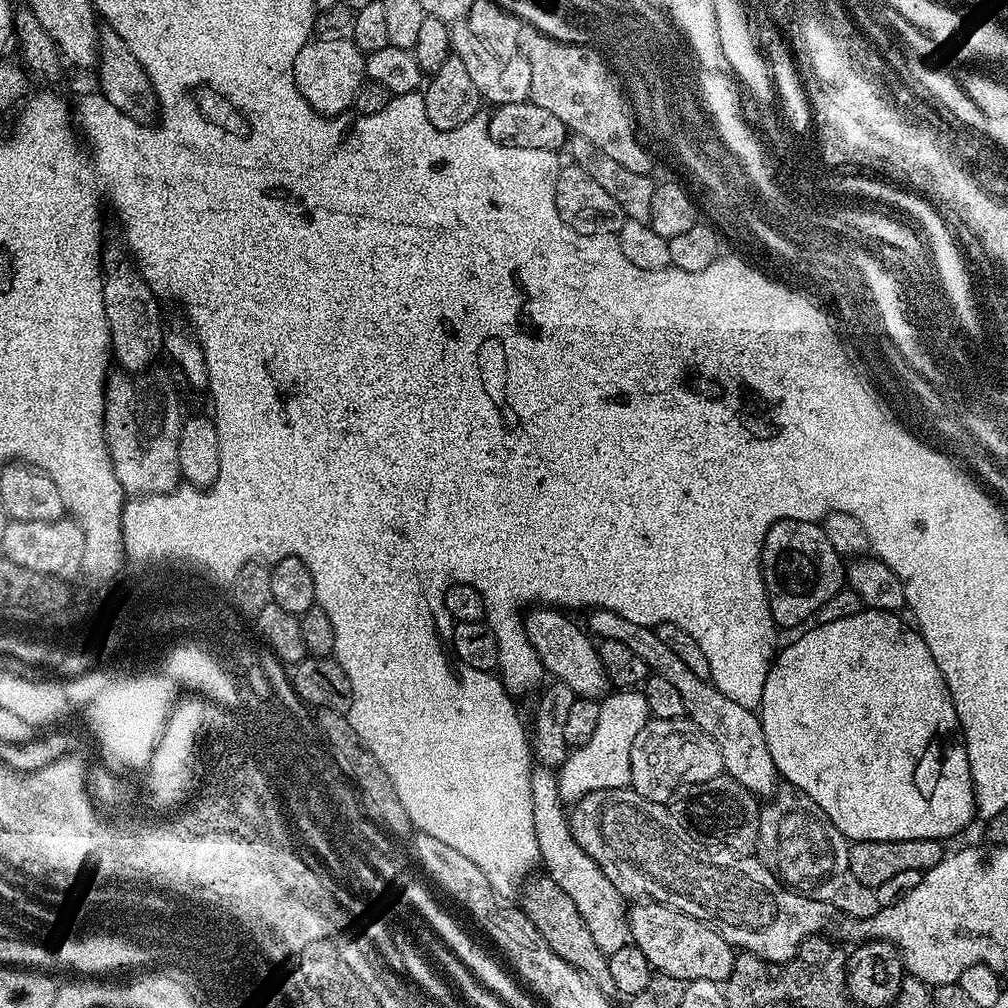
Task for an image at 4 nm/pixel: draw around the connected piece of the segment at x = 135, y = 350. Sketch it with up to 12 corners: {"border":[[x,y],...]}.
{"border":[[131,259],[107,261],[112,356],[143,373],[164,352],[161,301]]}

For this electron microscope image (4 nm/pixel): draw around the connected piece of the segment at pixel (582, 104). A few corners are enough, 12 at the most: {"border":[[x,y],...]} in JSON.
{"border":[[587,46],[530,50],[530,99],[619,165],[651,151]]}

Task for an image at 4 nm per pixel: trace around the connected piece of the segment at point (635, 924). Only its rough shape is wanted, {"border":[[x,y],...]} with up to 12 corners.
{"border":[[636,902],[631,943],[657,973],[723,982],[733,945],[669,904]]}

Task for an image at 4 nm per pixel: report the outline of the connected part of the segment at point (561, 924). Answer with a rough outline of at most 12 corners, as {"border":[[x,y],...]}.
{"border":[[533,875],[518,904],[552,950],[597,984],[608,956],[570,894]]}

